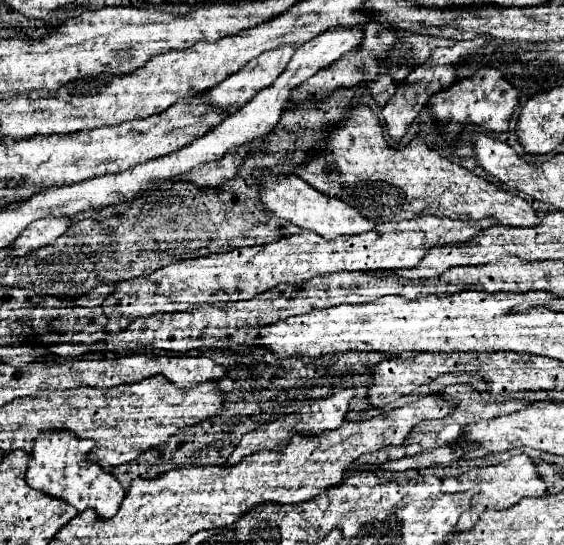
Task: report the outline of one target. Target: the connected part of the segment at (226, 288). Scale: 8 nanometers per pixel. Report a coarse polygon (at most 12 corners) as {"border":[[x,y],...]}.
{"border":[[418,217],[302,231],[116,283],[106,331],[252,299],[284,281],[412,269],[484,221]]}

